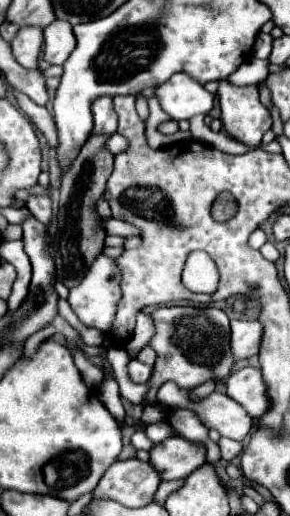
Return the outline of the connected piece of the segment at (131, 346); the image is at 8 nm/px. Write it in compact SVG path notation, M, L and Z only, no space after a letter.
M140 312L138 318L136 318L136 328L134 328L132 336L130 336L128 342L126 342L126 350L132 352L132 354L138 354L138 352L152 340L154 334L156 334L156 332L154 332L154 322L152 322L152 318L146 316L144 312Z

